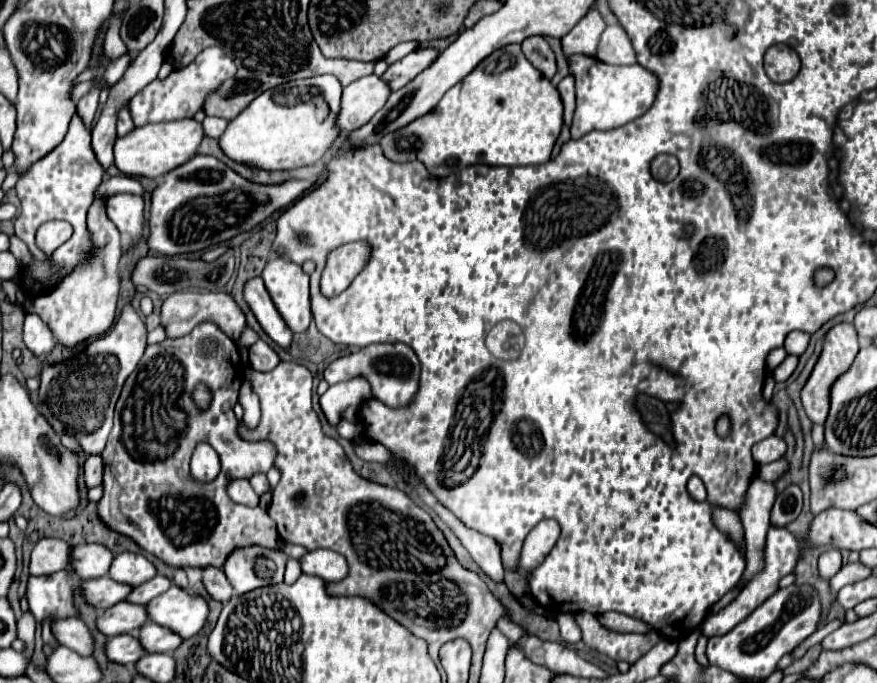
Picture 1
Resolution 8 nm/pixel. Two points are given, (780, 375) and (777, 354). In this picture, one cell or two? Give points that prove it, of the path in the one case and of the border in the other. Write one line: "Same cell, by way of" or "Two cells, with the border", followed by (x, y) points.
Two cells, with the border (772, 372), (785, 360), (785, 358), (789, 354)

